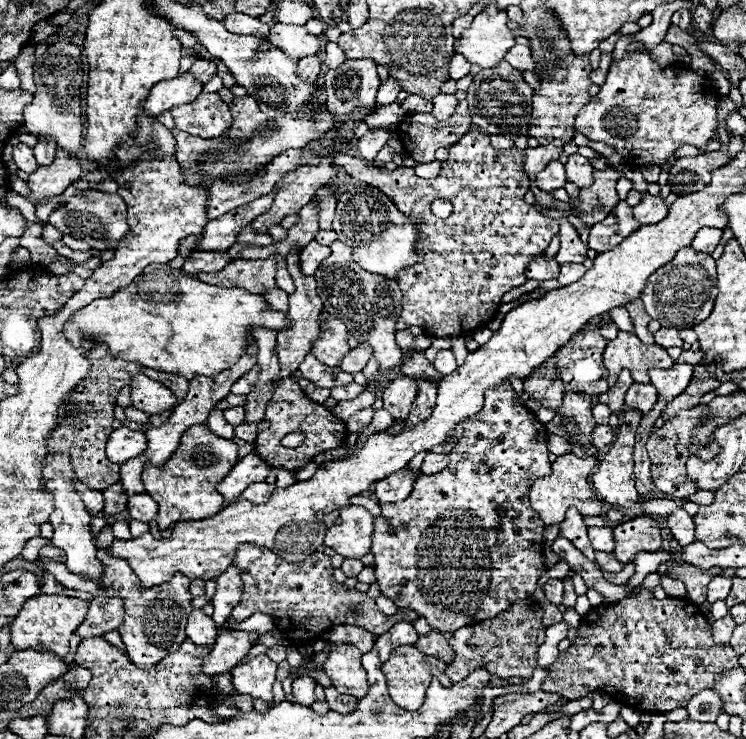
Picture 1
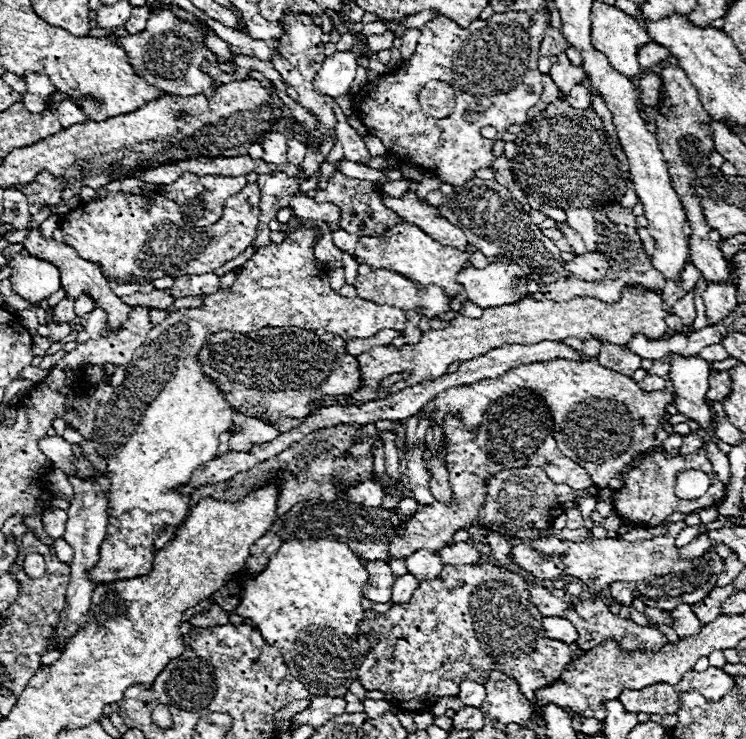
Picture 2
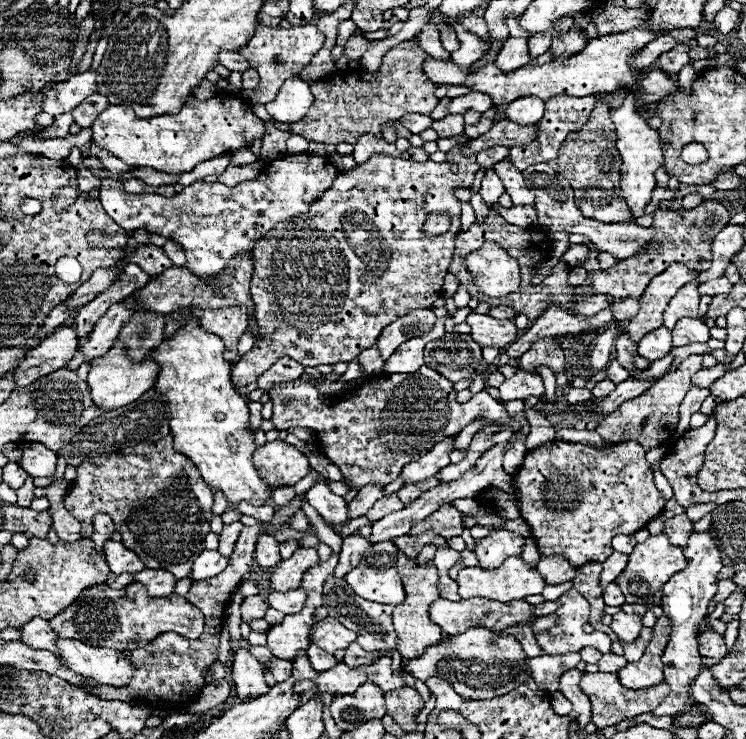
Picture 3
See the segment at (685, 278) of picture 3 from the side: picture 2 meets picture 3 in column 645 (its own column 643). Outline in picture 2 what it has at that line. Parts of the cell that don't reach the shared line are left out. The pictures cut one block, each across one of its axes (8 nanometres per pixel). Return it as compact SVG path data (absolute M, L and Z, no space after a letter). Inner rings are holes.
M626 288L622 292L620 302L616 304L606 304L598 298L588 298L588 296L584 298L576 296L568 302L522 298L516 304L486 308L482 318L466 318L458 314L446 328L440 328L440 330L428 328L424 336L420 338L420 342L416 344L404 344L400 348L376 346L370 352L360 354L358 356L360 378L362 378L360 392L354 392L350 396L336 396L336 398L340 400L342 398L354 398L354 400L384 398L388 394L400 392L402 388L414 386L416 382L422 382L426 378L442 376L452 362L472 360L502 344L536 344L540 340L562 340L568 336L574 336L580 340L596 338L600 342L628 344L628 340L634 334L644 334L648 336L648 340L656 340L668 332L668 326L664 324L664 316L668 314L670 312L664 312L662 308L660 294L644 292L638 288ZM400 372L410 372L410 378L392 384L392 388L380 388L382 380Z

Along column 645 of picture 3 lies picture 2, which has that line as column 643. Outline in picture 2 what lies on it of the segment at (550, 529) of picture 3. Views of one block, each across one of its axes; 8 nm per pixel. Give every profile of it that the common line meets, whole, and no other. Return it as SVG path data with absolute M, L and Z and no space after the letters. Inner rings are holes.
M662 448L656 450L656 452L652 452L652 454L650 454L648 450L644 450L644 452L640 452L640 454L646 454L646 456L644 456L640 462L634 458L632 464L622 470L622 474L626 474L624 486L620 486L618 490L614 490L614 494L612 494L614 510L616 510L616 514L618 514L622 520L626 520L626 522L630 522L630 524L634 524L634 526L656 528L656 526L660 526L672 512L684 512L684 514L696 512L696 510L708 508L708 506L716 506L716 504L724 498L726 486L724 486L724 482L720 484L718 476L716 476L714 470L712 470L712 464L708 462L706 452L704 452L702 448L698 448L696 452L686 454L686 456L682 456L678 450L676 450L674 454L670 454L670 452L664 452ZM684 470L702 470L702 472L708 474L708 478L710 478L710 488L708 488L708 492L706 492L704 496L694 498L694 500L682 500L682 498L674 496L676 476L678 476L680 472L684 472Z

